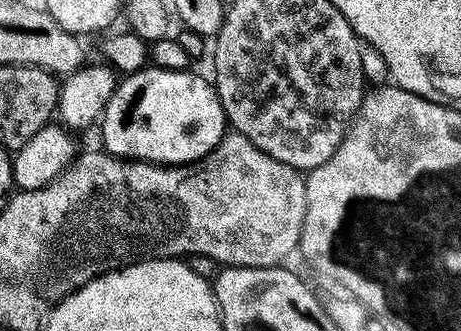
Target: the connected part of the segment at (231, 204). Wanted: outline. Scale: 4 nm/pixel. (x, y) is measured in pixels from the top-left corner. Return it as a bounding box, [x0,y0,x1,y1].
[122,131,306,269]

